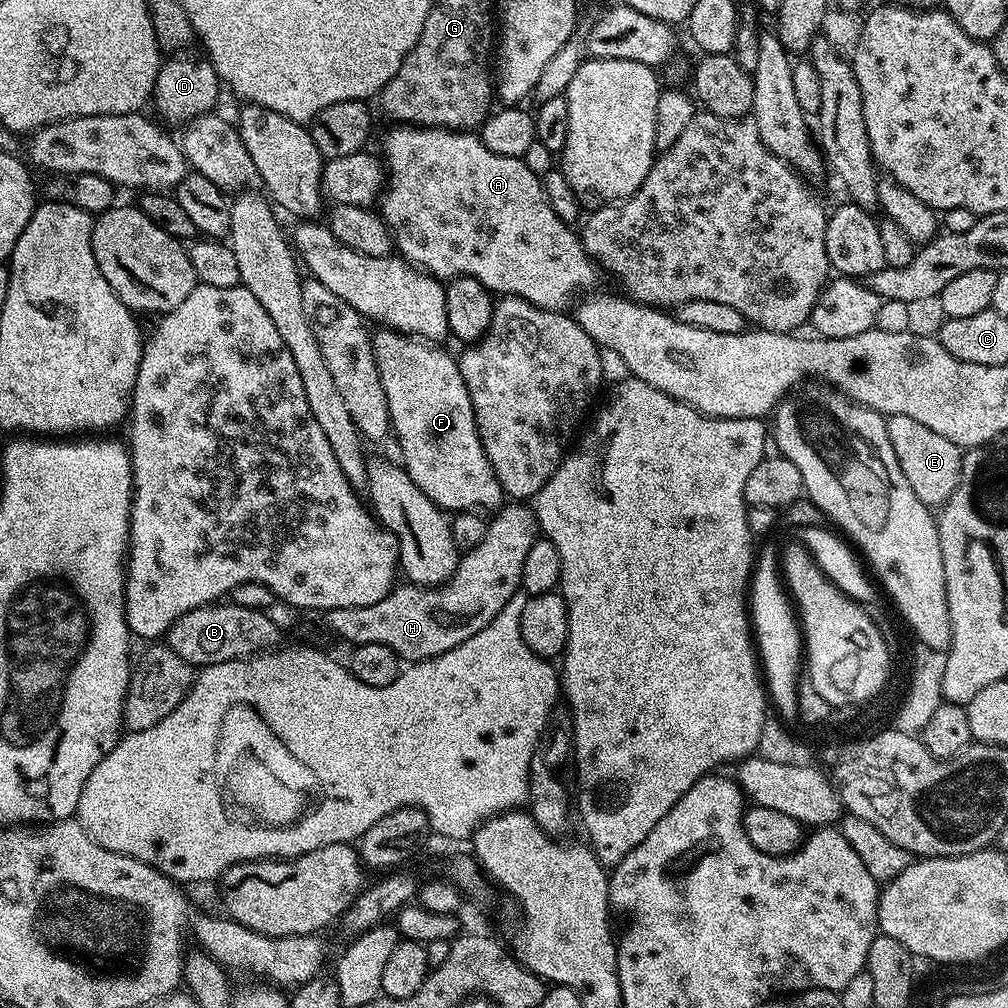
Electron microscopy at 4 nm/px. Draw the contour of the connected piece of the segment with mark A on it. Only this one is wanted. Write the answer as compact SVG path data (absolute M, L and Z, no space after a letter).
M392 126L392 129L384 136L382 163L386 169L386 183L380 194L378 211L388 229L392 231L395 251L413 268L419 268L420 271L435 276L441 282L449 282L459 276L469 276L477 279L492 294L517 296L534 306L545 308L551 312L564 312L571 309L581 294L591 293L595 289L592 287L596 284L596 272L598 273L596 261L591 260L586 254L584 243L580 241L579 235L569 225L564 224L562 218L558 218L558 214L554 214L554 210L550 210L550 202L544 193L541 177L535 176L530 170L530 166L524 164L523 159L506 158L502 154L494 154L494 150L486 150L479 135L468 130Z

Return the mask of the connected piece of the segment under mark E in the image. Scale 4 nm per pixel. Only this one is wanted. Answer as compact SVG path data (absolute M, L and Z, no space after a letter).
M905 416L887 417L890 446L894 446L894 454L898 458L898 466L902 466L902 474L906 474L906 482L910 482L910 490L918 494L922 503L929 506L943 506L950 498L954 486L960 481L960 457L962 449L950 438L942 438L942 434L934 434L930 426L922 426L922 422L914 422L914 418Z

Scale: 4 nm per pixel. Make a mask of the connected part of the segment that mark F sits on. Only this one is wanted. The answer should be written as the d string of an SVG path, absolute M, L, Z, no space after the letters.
M391 330L372 336L394 440L396 436L400 443L399 459L414 478L414 486L445 513L499 509L506 497L480 441L474 406L466 382L462 382L457 357L440 347L444 346Z

